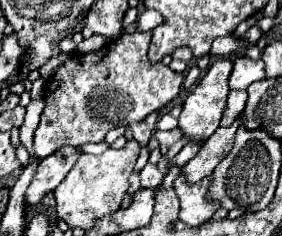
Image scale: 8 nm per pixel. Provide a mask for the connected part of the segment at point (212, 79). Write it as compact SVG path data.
M216 60L208 74L198 82L196 90L188 94L184 110L178 118L178 128L190 140L202 140L214 134L226 110L228 78L232 72L230 60Z

